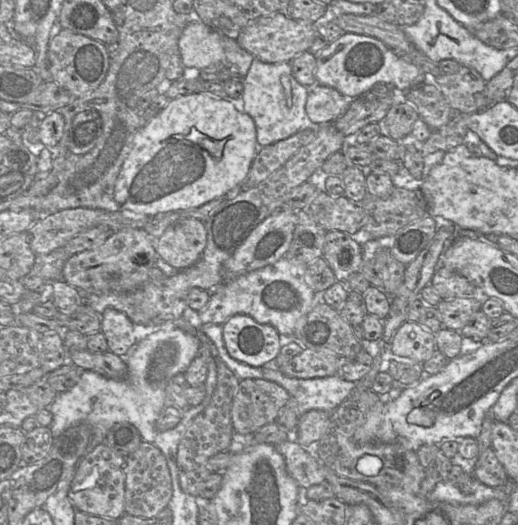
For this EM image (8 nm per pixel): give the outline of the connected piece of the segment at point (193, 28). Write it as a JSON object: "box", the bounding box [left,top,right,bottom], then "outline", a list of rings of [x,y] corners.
{"box":[178,19,223,70],"outline":[[[198,19],[186,25],[178,42],[179,56],[185,67],[199,70],[223,62],[223,35]]]}

